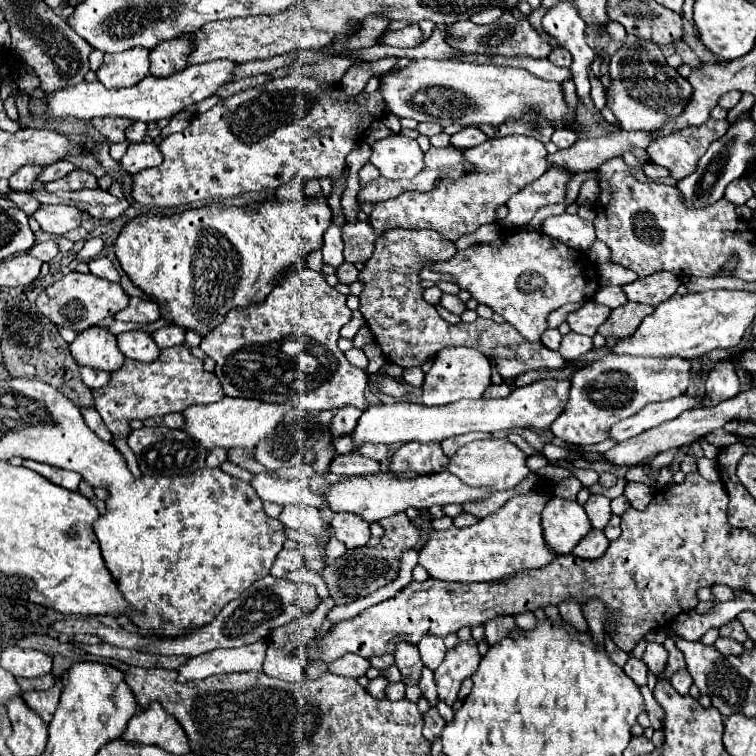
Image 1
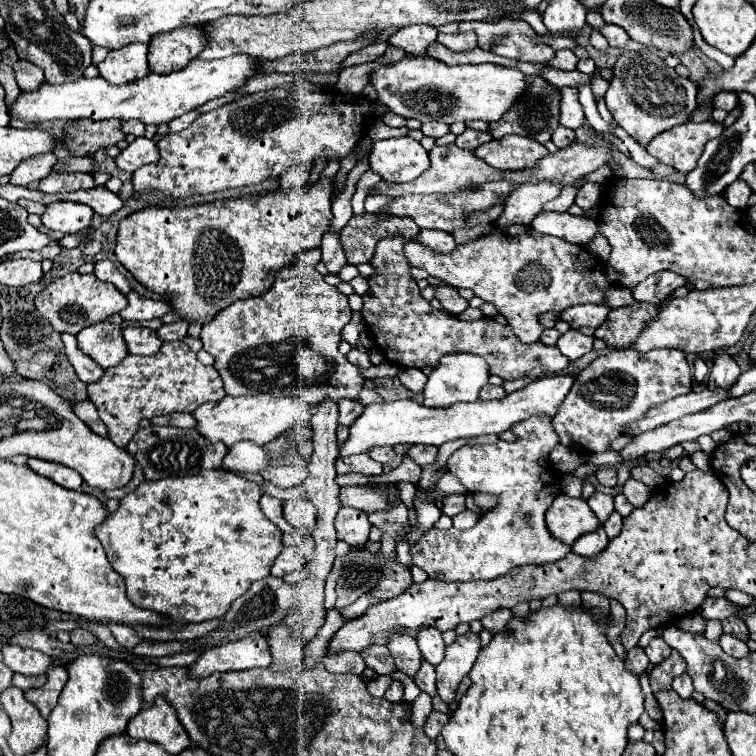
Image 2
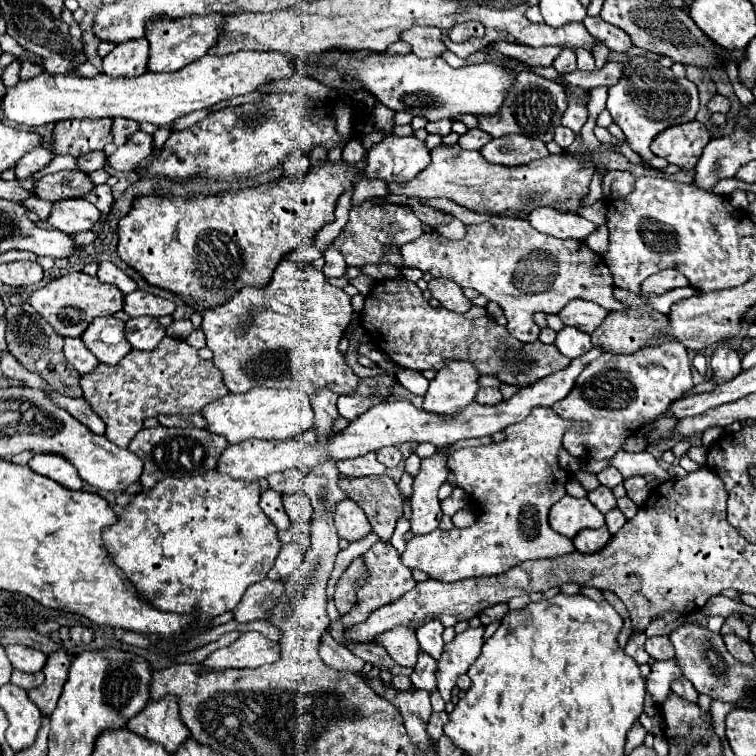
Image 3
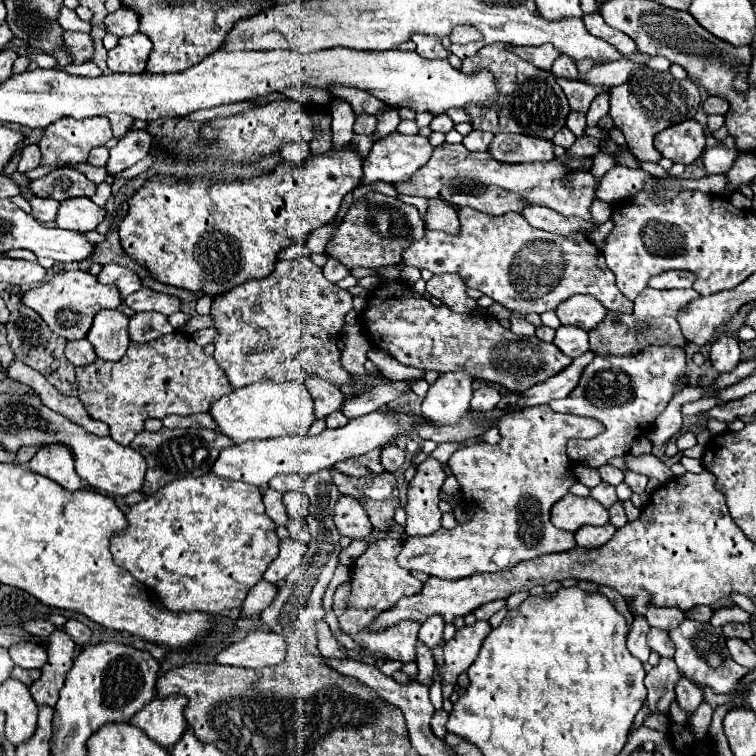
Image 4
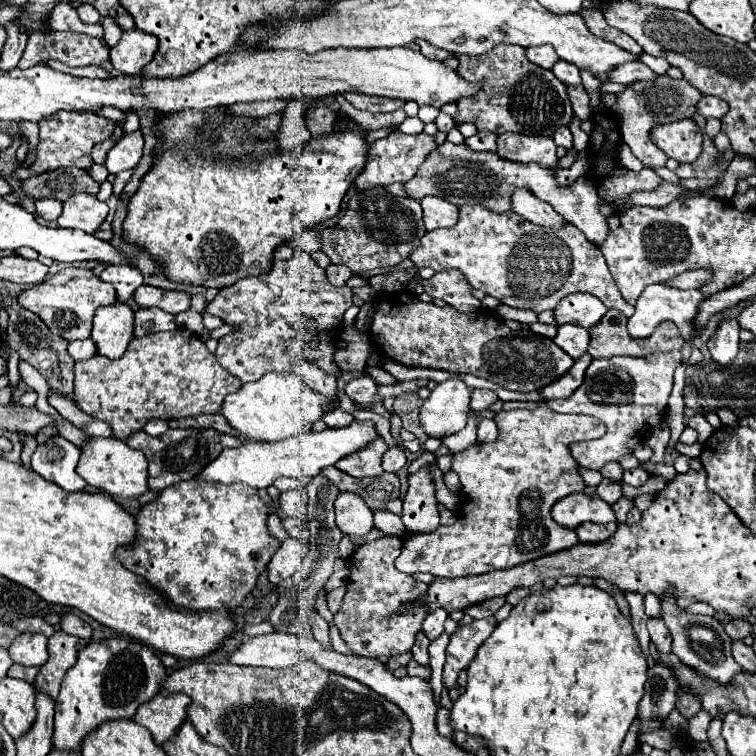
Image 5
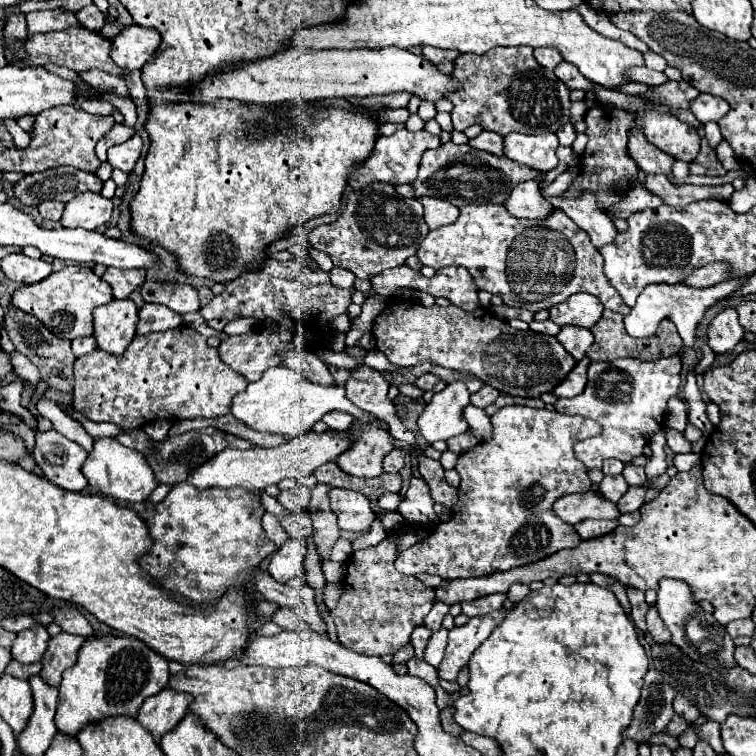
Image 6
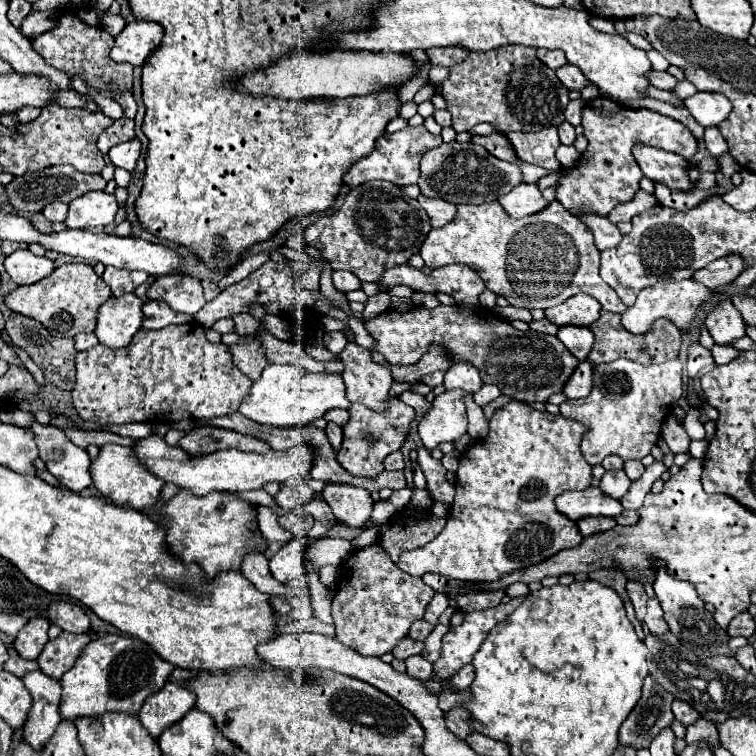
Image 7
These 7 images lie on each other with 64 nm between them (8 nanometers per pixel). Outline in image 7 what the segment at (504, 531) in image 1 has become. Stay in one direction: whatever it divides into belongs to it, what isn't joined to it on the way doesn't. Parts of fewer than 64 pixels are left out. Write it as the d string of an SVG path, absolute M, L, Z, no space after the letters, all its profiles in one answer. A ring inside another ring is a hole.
M508 402L498 408L490 418L490 432L486 438L476 440L460 456L456 472L456 498L450 506L444 530L426 546L404 552L398 568L422 576L426 572L438 572L466 582L492 582L500 580L512 570L540 564L564 548L574 548L582 542L576 522L568 520L556 510L554 498L564 490L584 490L592 482L592 466L580 452L580 440L584 426L564 416L550 412L538 412L524 402Z

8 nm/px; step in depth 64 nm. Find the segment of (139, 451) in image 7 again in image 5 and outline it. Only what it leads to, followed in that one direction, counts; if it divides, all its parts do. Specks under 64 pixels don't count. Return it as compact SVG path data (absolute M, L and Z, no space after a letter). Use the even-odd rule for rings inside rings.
M354 420L346 428L326 428L324 432L308 432L300 436L292 436L288 440L278 442L246 442L240 448L224 448L220 456L208 464L196 480L200 482L220 482L220 484L234 484L242 482L252 488L268 488L274 484L276 478L292 476L296 480L304 476L316 476L322 468L336 464L340 458L364 448L374 438L378 438L378 432L372 422L358 422Z

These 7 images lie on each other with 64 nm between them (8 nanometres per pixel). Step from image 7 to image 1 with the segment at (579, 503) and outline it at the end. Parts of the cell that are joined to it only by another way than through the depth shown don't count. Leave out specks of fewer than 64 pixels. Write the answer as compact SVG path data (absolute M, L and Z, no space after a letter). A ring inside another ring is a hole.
M554 496L542 512L542 528L548 546L556 554L570 554L572 548L592 530L584 506L576 500Z

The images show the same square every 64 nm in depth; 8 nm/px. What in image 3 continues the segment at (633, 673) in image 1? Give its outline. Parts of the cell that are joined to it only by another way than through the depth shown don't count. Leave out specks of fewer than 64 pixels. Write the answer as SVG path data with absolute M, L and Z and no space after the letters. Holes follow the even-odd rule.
M634 632L626 644L626 654L632 656L638 664L646 664L650 660L646 648L644 648L644 640L646 640L646 634L644 632Z

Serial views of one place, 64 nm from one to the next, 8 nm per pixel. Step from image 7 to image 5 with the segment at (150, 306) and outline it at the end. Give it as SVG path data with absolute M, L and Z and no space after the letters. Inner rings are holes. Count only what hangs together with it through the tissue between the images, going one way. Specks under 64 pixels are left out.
M140 308L134 316L134 336L142 338L154 332L166 332L176 330L178 324L170 312L164 312L160 308Z

